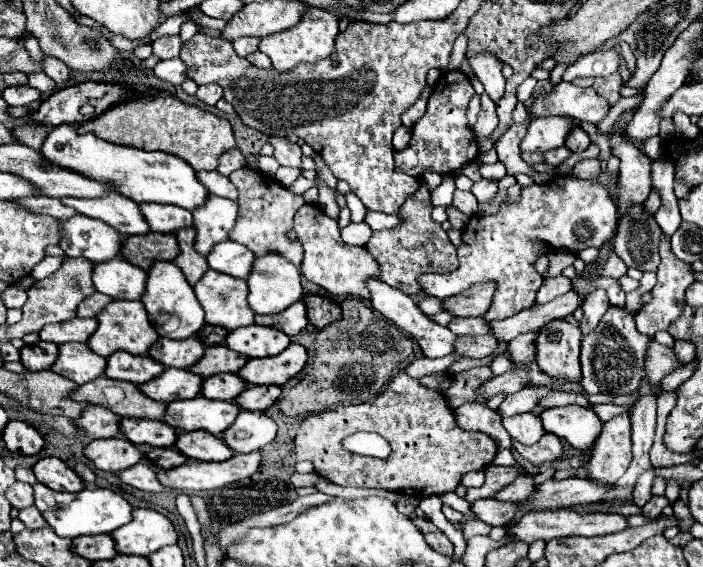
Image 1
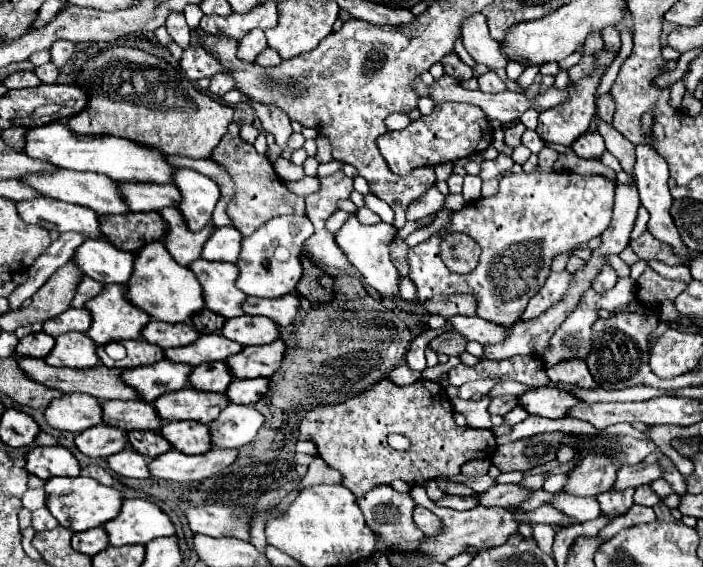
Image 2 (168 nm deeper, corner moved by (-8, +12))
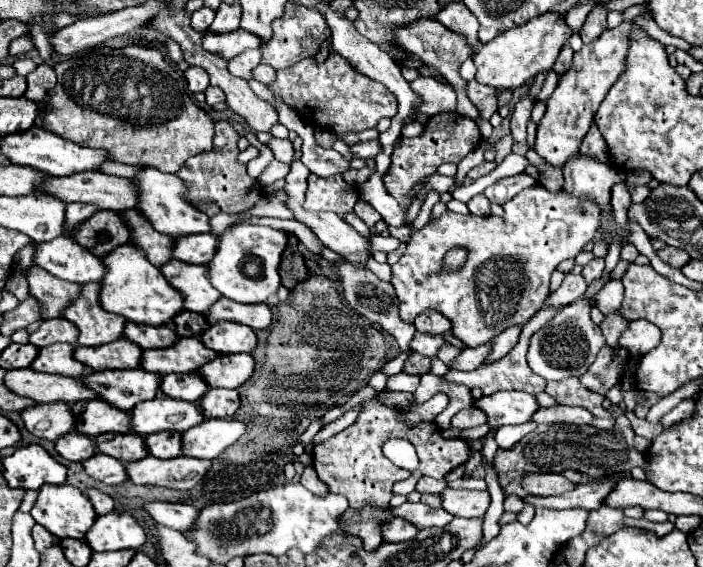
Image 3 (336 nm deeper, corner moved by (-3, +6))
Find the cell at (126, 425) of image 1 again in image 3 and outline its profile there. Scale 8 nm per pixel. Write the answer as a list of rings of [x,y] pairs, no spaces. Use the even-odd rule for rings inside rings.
[[[98,398],[86,400],[84,408],[80,410],[76,422],[76,432],[94,438],[104,432],[116,432],[124,434],[130,430],[130,416]]]

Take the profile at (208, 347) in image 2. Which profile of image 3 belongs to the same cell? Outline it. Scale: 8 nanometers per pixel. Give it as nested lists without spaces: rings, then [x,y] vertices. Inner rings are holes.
[[[178,338],[170,348],[142,350],[140,366],[146,372],[170,374],[170,372],[194,372],[218,354],[200,344],[198,338]]]

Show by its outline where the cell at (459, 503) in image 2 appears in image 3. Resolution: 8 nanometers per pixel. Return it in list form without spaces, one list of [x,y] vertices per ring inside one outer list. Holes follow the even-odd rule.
[[[404,502],[398,508],[390,508],[390,512],[396,518],[404,518],[412,526],[416,526],[418,530],[426,530],[426,528],[432,528],[432,526],[442,528],[442,526],[446,526],[454,518],[446,510],[442,510],[442,508],[436,508],[434,510],[434,508],[430,508],[430,506],[422,504],[422,502],[418,502],[418,504]]]

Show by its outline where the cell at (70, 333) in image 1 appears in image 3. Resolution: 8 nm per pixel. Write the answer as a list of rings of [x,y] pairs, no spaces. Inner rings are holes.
[[[54,318],[54,320],[44,320],[36,332],[30,334],[30,344],[36,348],[44,348],[54,342],[66,342],[76,346],[78,340],[78,328],[72,326],[72,322],[66,322],[64,318]]]

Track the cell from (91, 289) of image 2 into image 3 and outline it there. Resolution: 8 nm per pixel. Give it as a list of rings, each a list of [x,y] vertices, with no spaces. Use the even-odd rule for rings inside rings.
[[[32,266],[28,270],[26,280],[30,286],[30,296],[36,298],[42,306],[40,314],[44,320],[58,318],[62,308],[66,308],[66,304],[70,304],[80,294],[78,284],[62,282],[60,278],[46,274],[46,270],[42,270],[38,266]]]

